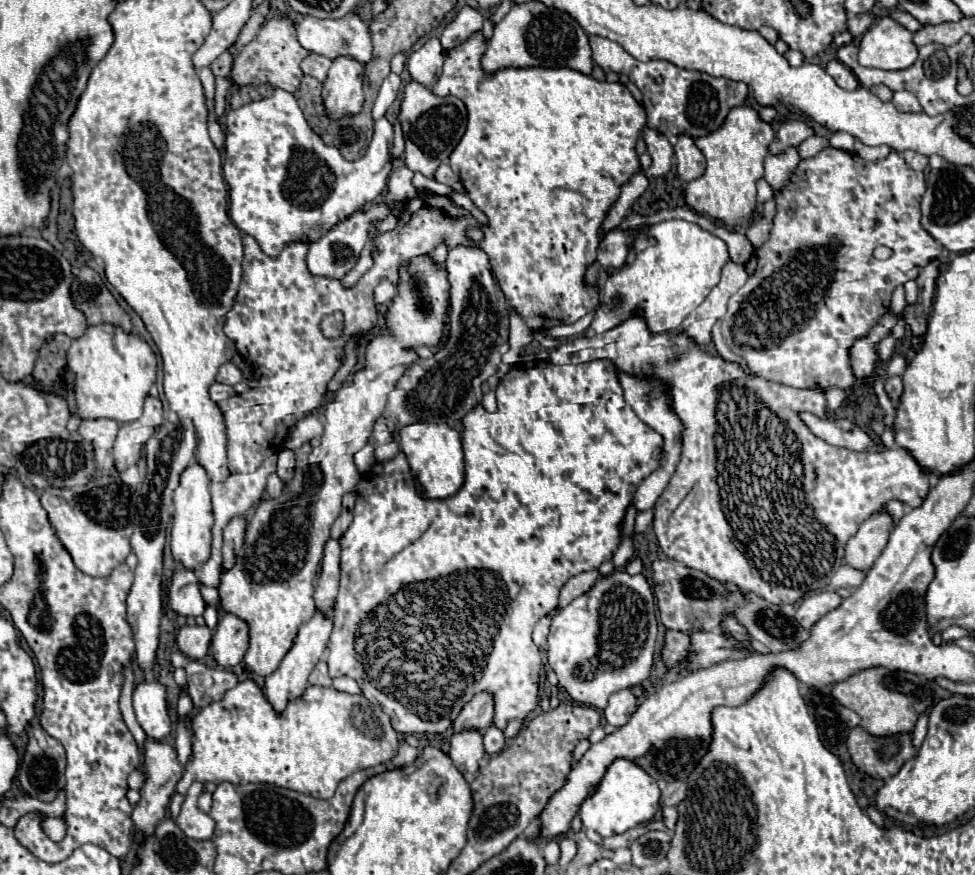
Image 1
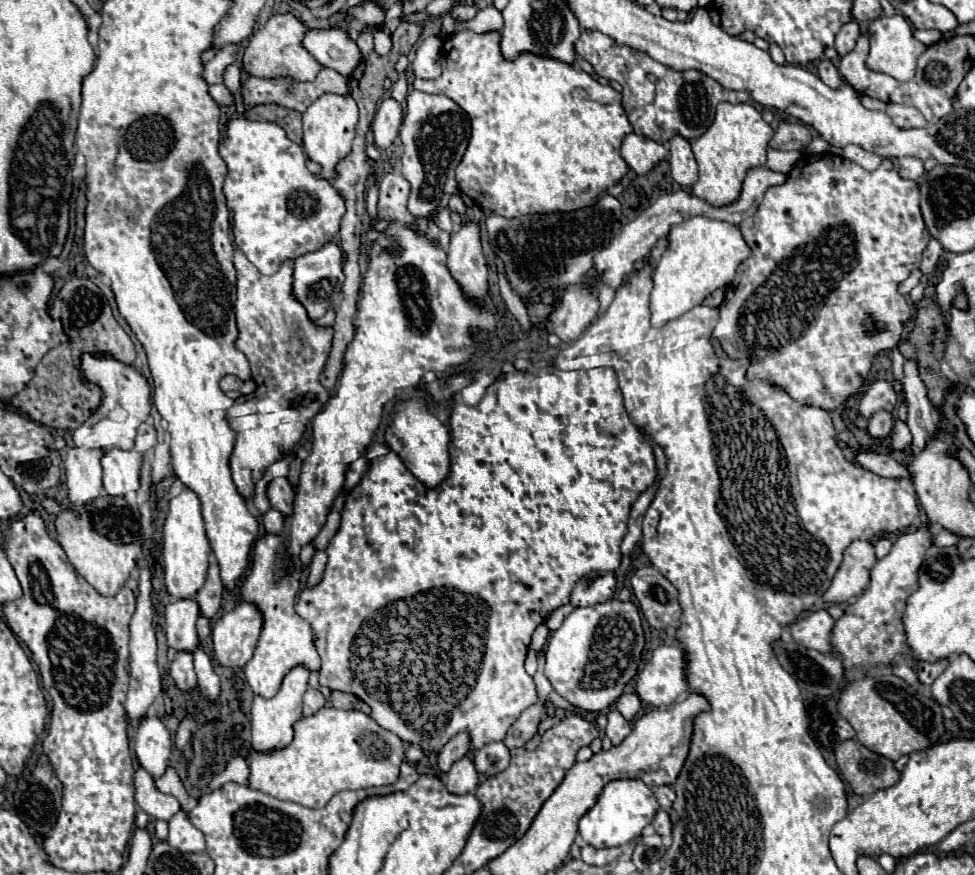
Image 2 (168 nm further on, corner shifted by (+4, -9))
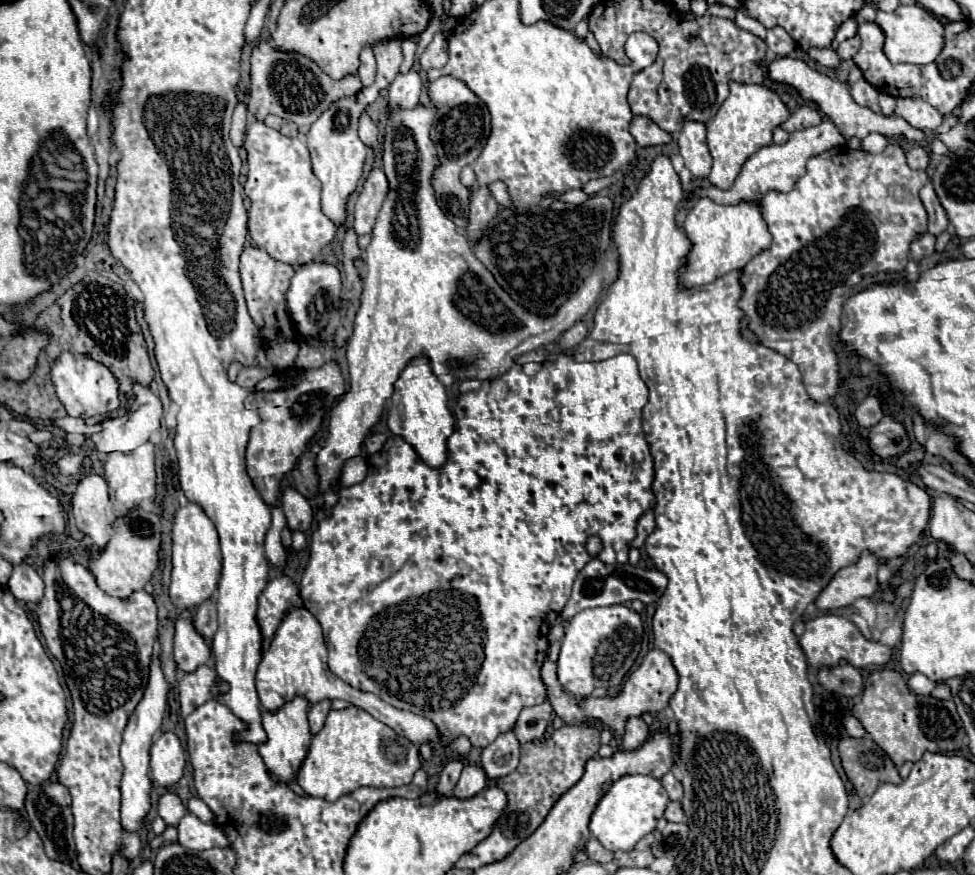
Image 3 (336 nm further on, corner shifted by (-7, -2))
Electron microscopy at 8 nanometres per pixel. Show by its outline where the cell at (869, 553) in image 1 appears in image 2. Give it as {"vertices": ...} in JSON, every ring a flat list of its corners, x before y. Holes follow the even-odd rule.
{"vertices":[[852,541,844,551,844,561,836,571,832,585,824,593,826,603,846,603,852,597,862,595,870,581,870,569,874,567,874,545,868,541]]}

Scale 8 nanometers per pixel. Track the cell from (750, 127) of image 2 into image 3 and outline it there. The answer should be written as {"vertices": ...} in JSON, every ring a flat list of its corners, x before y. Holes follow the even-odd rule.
{"vertices":[[733,82,729,86,731,86,729,98,723,102,715,118,707,122,707,145,713,156,709,182,719,190,729,190,733,186,745,160,759,148,773,144,773,128,777,128,789,118,787,106,773,90,759,84,739,84,739,82]]}

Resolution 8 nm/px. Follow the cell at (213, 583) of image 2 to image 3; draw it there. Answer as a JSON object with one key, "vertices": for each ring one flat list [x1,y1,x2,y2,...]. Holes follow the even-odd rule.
{"vertices":[[209,598,205,602,201,602,195,612,195,626,197,630,211,642,211,638,215,636,215,630,217,630,217,610,215,610,215,598]]}

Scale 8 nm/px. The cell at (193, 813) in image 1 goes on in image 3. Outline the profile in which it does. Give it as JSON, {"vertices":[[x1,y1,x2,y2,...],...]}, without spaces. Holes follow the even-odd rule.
{"vertices":[[185,814,177,826,179,844,191,850,209,850,215,846,227,848,227,838,215,824,201,822,195,814]]}

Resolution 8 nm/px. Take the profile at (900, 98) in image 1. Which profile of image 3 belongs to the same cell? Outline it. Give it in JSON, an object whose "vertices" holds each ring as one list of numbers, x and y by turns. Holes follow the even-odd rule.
{"vertices":[[897,98,895,114,903,116,911,126,937,130,943,124,943,114,923,98]]}

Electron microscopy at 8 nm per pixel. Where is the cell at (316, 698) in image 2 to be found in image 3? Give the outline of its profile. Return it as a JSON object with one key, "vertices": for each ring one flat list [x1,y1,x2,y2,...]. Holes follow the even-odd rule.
{"vertices":[[323,700,323,702,317,702,309,708,309,726,311,726,311,732,319,732,323,728,323,722,327,718,327,712,331,710,331,702,329,700]]}

